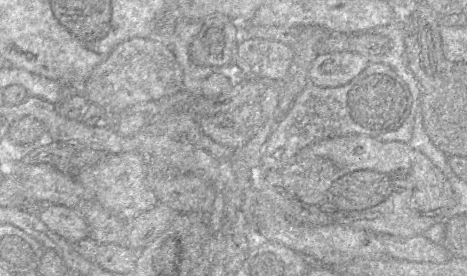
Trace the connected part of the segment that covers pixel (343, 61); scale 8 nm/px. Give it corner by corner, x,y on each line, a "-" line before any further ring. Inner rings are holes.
354,52
319,54
309,70
309,83
317,87
344,86
368,66
368,58

